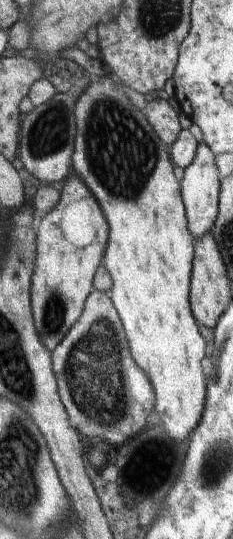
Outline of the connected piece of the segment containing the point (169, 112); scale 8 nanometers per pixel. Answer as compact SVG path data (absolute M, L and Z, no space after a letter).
M157 99L150 101L142 111L142 115L148 119L156 135L164 146L169 147L178 140L178 135L182 130L179 123L180 113L176 113L168 100Z

